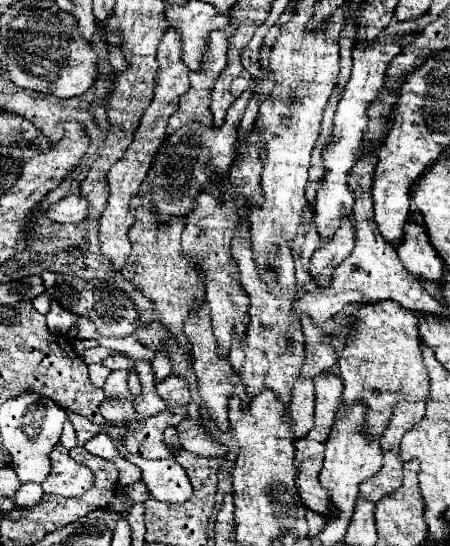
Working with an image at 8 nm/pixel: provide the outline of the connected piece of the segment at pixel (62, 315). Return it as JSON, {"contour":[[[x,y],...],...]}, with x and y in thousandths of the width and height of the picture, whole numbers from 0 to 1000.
{"contour":[[[113,546],[113,568],[109,568],[109,575],[104,575],[100,582],[104,582],[104,597],[109,597],[113,608],[122,608],[122,612],[144,612],[144,604],[149,604],[158,593],[167,593],[176,579],[162,575],[162,571],[153,571],[153,568],[144,568],[122,546]]]}

